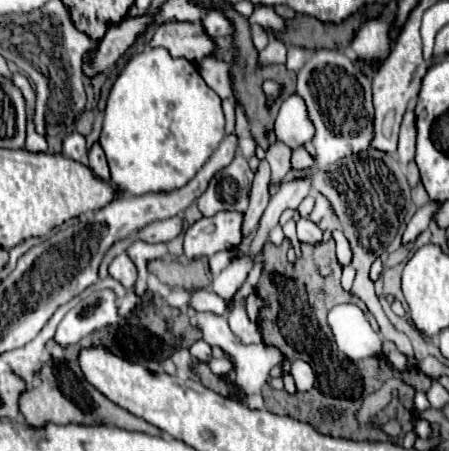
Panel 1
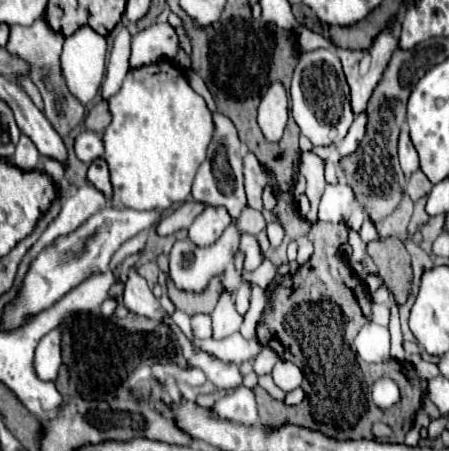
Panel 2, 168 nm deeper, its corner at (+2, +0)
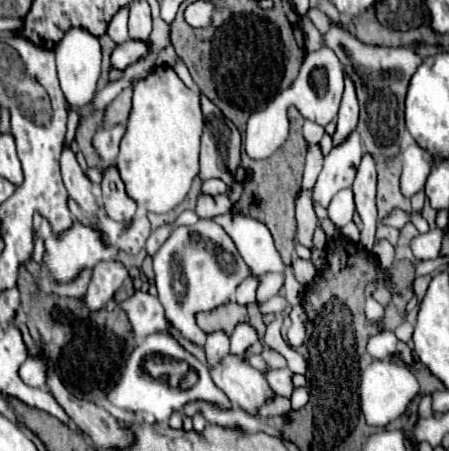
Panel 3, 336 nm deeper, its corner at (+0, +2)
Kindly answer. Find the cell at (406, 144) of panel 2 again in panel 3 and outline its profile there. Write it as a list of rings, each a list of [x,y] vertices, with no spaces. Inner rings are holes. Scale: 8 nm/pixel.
[[[414,141],[402,149],[402,179],[400,179],[400,189],[406,197],[412,197],[420,189],[424,189],[426,177],[432,171],[432,157],[424,149],[420,149]]]

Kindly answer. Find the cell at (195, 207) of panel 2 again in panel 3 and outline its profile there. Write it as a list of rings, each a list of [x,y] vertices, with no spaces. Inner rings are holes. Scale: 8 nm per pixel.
[[[208,179],[202,183],[200,193],[202,195],[220,195],[220,193],[226,193],[226,185],[220,179]]]

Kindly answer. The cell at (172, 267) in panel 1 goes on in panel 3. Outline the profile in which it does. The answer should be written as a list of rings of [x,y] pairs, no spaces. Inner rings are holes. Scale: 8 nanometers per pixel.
[[[236,301],[224,303],[222,307],[216,307],[214,311],[206,311],[206,313],[196,315],[198,327],[206,333],[216,331],[216,329],[224,329],[230,335],[234,325],[240,321],[248,321],[248,309],[238,305]]]

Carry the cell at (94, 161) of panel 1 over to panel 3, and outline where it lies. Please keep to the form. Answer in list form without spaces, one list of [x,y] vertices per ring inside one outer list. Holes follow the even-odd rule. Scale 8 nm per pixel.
[[[114,165],[104,169],[102,177],[102,201],[110,219],[130,221],[136,213],[136,203],[126,195],[120,173]]]

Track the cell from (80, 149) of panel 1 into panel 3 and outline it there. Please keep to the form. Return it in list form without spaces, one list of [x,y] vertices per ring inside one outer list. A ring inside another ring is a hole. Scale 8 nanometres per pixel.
[[[114,125],[112,129],[98,129],[92,137],[92,147],[96,151],[96,155],[102,159],[102,165],[110,165],[114,163],[116,155],[118,155],[118,143],[124,135],[124,125]]]

